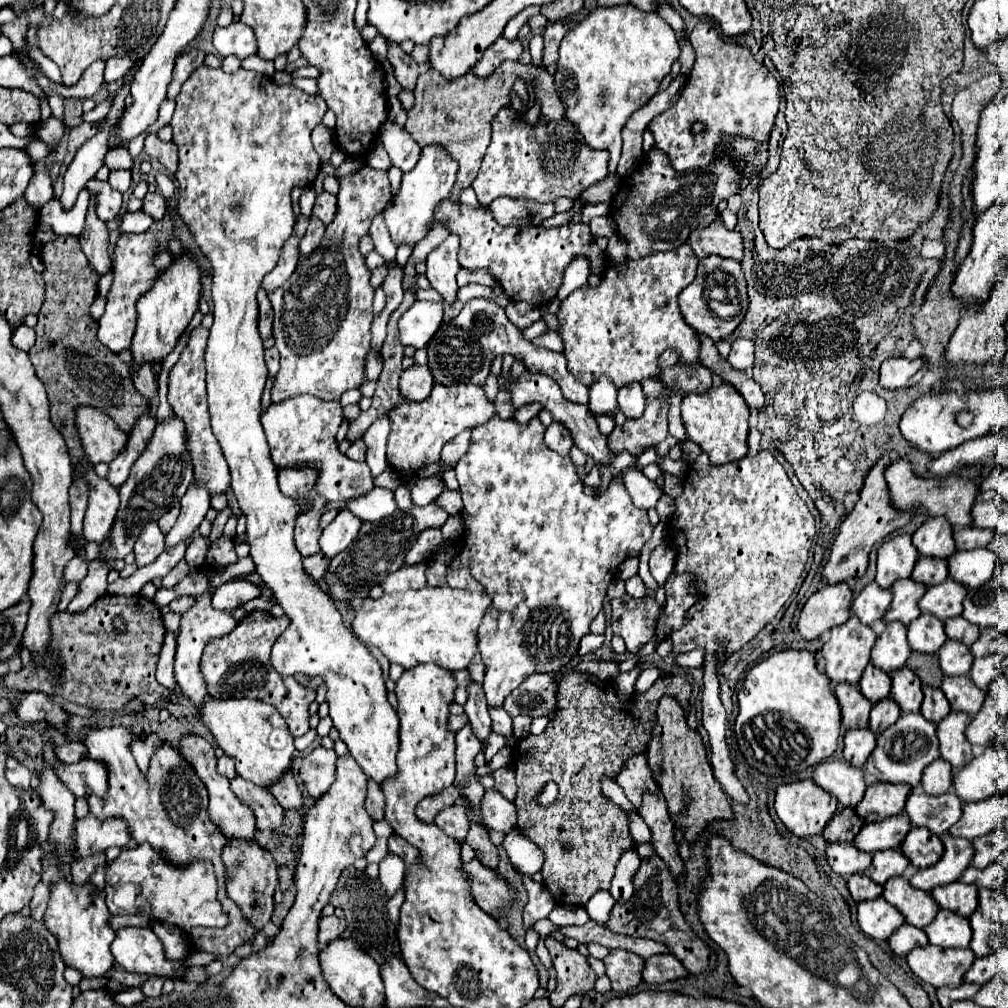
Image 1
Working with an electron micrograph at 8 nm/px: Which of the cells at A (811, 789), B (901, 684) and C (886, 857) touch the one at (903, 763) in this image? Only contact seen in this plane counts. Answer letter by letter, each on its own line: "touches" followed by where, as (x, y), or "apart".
A: apart
B: touches (911, 713)
C: apart

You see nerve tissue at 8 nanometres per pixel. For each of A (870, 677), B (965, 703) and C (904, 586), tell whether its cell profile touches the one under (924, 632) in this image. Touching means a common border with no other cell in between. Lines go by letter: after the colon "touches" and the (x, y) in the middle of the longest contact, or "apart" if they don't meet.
A: apart
B: apart
C: touches (914, 619)

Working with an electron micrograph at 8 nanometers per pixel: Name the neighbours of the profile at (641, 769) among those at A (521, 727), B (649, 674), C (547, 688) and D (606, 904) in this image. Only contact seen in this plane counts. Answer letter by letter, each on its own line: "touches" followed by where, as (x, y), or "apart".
A: apart
B: apart
C: apart
D: apart

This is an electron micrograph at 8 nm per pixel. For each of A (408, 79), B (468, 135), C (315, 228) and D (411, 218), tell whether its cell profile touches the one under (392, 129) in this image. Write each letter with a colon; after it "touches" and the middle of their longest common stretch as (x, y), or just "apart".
A: apart
B: touches (412, 137)
C: apart
D: touches (415, 164)

